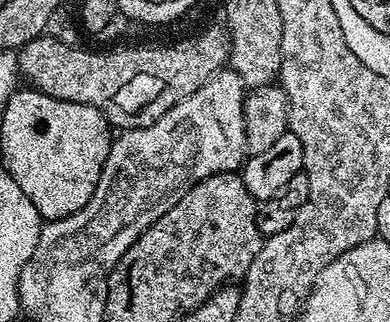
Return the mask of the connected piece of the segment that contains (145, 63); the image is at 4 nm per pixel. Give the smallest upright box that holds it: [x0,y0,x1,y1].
[16,25,232,132]

